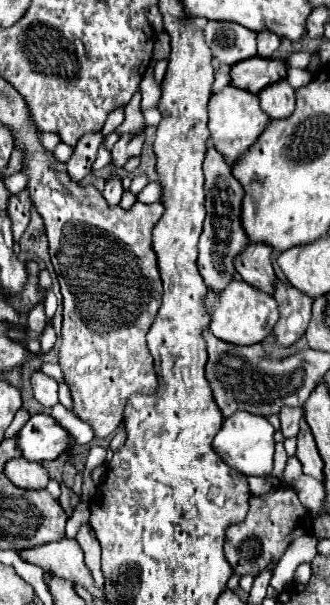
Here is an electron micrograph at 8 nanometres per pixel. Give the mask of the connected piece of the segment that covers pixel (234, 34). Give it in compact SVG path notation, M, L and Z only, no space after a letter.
M210 20L204 28L206 44L220 64L234 66L246 58L256 56L256 32L236 22Z

